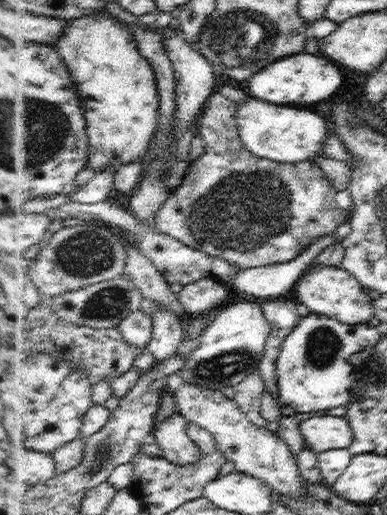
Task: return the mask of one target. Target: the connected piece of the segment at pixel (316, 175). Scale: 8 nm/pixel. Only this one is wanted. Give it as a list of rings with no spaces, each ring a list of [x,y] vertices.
[[[214,93],[209,102],[205,106],[205,111],[202,117],[202,126],[199,134],[204,137],[206,141],[206,154],[202,158],[198,158],[196,162],[192,163],[189,168],[184,183],[172,192],[172,197],[165,204],[165,208],[161,210],[158,217],[157,228],[174,238],[179,238],[182,242],[185,242],[188,246],[192,246],[197,250],[202,250],[212,257],[220,257],[224,261],[234,263],[236,267],[240,269],[259,268],[260,266],[269,266],[276,263],[292,262],[296,258],[300,257],[315,241],[323,236],[330,236],[346,222],[350,222],[351,215],[338,204],[338,190],[334,189],[332,182],[328,182],[324,170],[316,164],[316,162],[300,162],[300,163],[282,163],[275,162],[268,158],[261,158],[250,152],[248,147],[245,146],[245,142],[240,134],[240,128],[238,128],[238,113],[240,113],[241,106],[238,102],[230,100],[228,96],[224,94]]]

